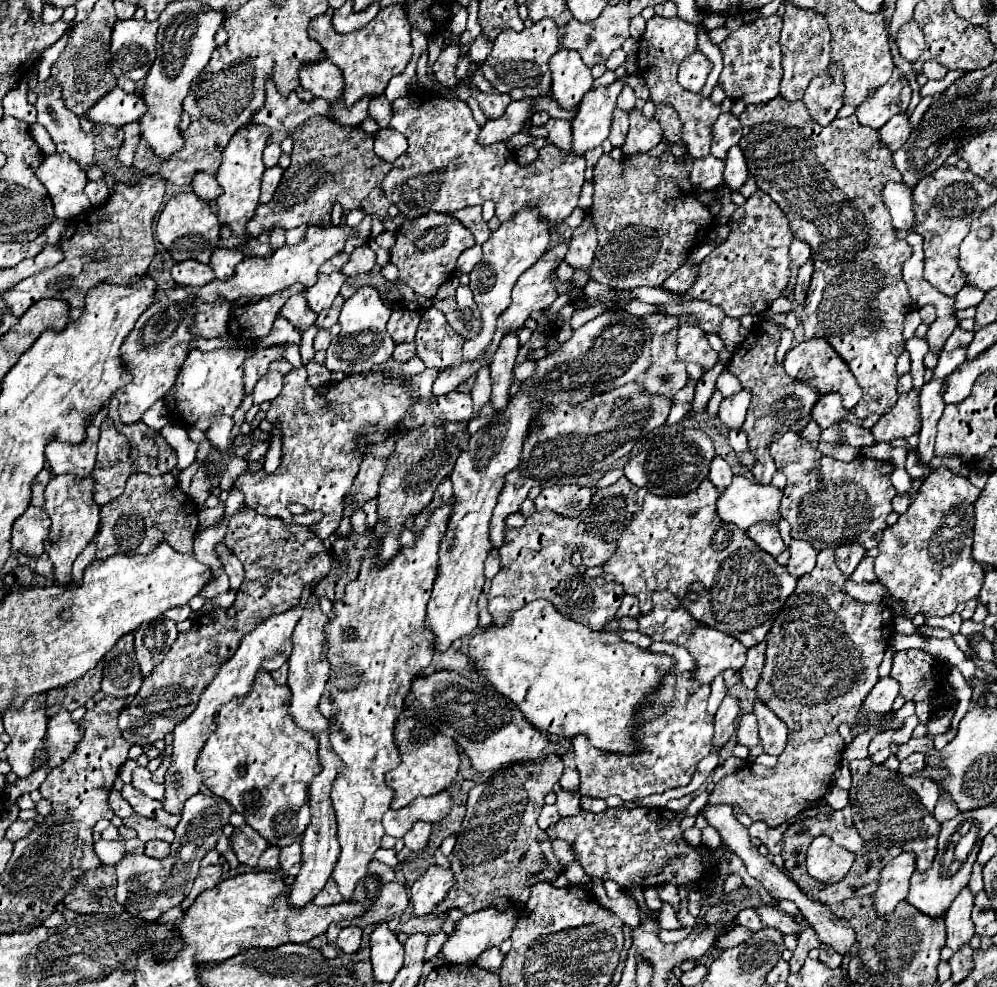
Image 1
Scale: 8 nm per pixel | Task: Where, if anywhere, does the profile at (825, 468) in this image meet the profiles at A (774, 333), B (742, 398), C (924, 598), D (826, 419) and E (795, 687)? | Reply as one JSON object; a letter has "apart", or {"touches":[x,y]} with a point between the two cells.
{"A":{"touches":[773,441]},"B":"apart","C":{"touches":[881,535]},"D":"apart","E":{"touches":[826,548]}}

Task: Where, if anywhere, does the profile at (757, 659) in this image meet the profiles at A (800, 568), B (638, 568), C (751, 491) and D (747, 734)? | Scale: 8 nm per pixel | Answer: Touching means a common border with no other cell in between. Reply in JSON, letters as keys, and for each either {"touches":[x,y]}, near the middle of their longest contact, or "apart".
{"A":"apart","B":{"touches":[756,644]},"C":"apart","D":"apart"}

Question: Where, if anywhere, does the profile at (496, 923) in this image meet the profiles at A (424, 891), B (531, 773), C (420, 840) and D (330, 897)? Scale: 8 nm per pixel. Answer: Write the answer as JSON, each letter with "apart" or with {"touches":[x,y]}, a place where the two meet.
{"A":"apart","B":{"touches":[489,907]},"C":"apart","D":"apart"}

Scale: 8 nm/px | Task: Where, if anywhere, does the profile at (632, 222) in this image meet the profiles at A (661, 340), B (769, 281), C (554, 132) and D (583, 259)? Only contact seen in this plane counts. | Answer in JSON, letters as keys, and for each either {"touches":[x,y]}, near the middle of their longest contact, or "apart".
{"A":"apart","B":{"touches":[646,285]},"C":"apart","D":{"touches":[596,237]}}

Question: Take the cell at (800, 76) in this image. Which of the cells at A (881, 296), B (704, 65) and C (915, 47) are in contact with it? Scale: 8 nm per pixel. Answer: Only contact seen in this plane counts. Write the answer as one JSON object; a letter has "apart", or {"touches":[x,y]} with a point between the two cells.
{"A":{"touches":[788,100]},"B":"apart","C":"apart"}

